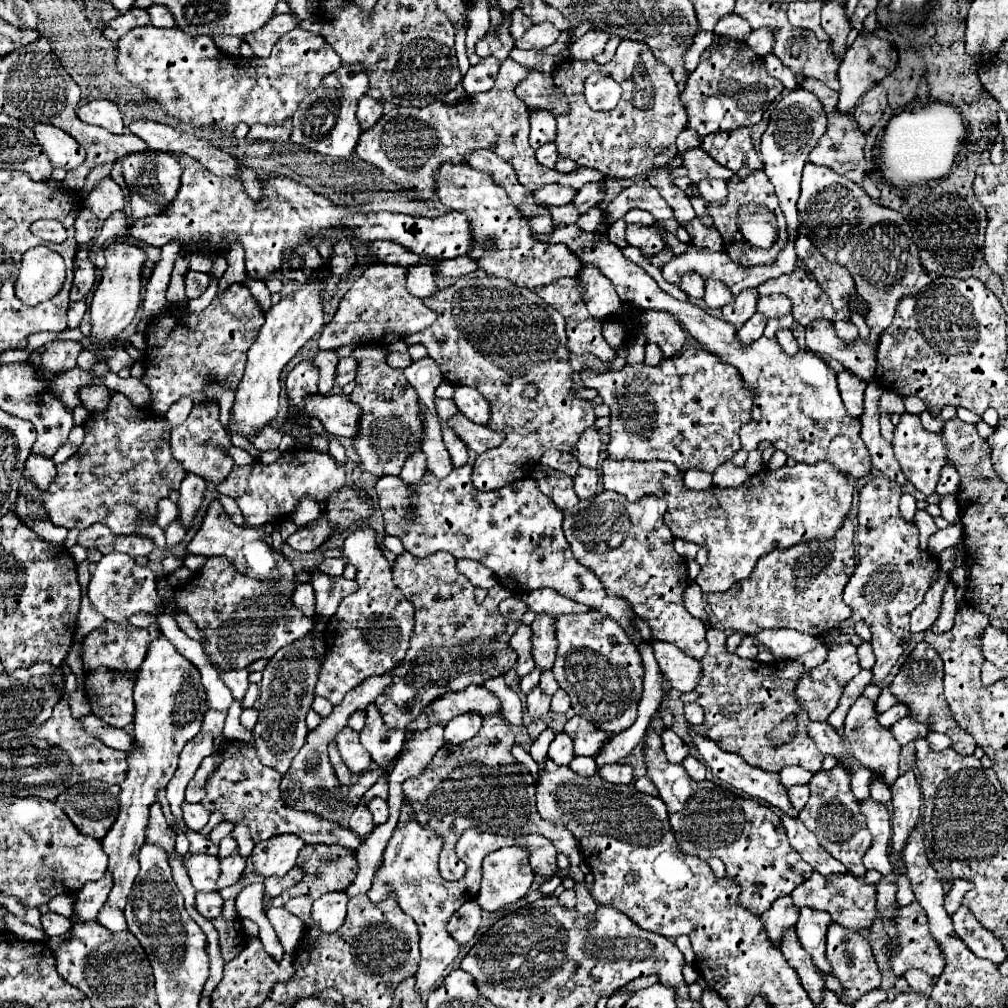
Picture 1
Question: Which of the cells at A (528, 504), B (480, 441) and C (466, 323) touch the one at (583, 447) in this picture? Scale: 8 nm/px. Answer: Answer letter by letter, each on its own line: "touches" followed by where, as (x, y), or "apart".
A: apart
B: apart
C: touches (580, 436)

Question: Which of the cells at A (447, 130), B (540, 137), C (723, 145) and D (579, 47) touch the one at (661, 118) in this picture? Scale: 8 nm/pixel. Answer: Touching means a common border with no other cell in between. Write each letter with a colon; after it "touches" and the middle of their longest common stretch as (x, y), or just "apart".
A: touches (596, 169)
B: touches (556, 129)
C: apart
D: touches (580, 60)

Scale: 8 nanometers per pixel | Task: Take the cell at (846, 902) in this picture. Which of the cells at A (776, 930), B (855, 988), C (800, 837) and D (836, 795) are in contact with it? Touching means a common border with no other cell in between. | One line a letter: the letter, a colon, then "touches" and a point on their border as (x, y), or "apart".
A: touches (794, 902)
B: touches (844, 926)
C: touches (830, 874)
D: touches (855, 875)

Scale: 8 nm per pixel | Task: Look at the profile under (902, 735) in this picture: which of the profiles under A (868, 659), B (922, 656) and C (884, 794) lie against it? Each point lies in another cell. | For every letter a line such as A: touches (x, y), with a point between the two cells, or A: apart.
A: apart
B: touches (921, 722)
C: apart

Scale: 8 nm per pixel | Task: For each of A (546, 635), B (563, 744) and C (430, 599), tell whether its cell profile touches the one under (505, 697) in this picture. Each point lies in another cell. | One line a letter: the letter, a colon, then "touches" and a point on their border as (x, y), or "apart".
A: apart
B: apart
C: touches (492, 678)

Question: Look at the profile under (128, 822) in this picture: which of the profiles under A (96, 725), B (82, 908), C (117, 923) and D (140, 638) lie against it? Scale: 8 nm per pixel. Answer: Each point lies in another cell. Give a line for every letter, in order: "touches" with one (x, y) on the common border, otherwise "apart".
A: touches (135, 745)
B: touches (112, 884)
C: touches (114, 905)
D: touches (145, 653)

